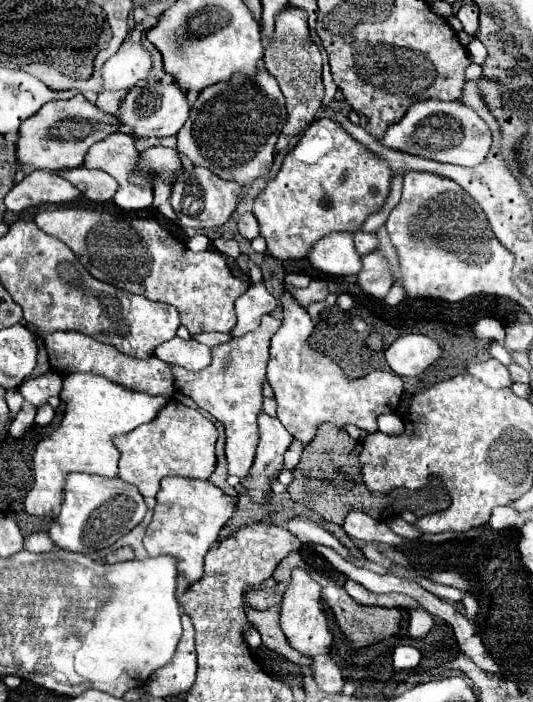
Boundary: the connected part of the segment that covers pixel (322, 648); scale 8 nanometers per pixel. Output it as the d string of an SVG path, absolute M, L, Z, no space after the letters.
M294 569L291 584L281 600L281 628L287 634L290 646L310 657L327 654L331 648L331 642L333 642L327 620L323 618L319 600L321 600L319 584L310 577L307 570Z

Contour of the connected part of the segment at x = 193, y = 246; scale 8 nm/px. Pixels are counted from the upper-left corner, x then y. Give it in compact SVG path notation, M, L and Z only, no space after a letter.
M195 234L193 238L189 238L187 246L189 246L189 250L193 250L193 252L207 250L207 248L209 248L209 238L207 238L205 234Z

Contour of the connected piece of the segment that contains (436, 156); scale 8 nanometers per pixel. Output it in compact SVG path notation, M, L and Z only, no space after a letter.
M425 100L413 104L403 116L403 120L391 124L385 130L385 136L379 138L379 144L427 160L459 164L459 166L477 166L479 162L483 162L483 158L491 148L491 132L487 124L469 106L461 102Z

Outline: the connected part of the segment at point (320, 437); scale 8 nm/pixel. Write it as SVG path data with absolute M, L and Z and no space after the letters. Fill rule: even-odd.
M321 424L317 428L317 436L311 444L303 450L301 462L297 468L293 468L293 482L287 486L291 498L299 504L305 504L309 510L317 512L321 518L343 524L345 516L351 510L361 510L375 520L387 522L395 516L399 516L405 510L411 510L417 516L443 512L449 508L451 500L449 496L435 496L431 498L427 490L407 490L407 488L393 488L389 492L369 492L365 488L363 476L361 476L361 442L353 440L343 428L337 428L335 424ZM327 450L327 454L323 454Z

